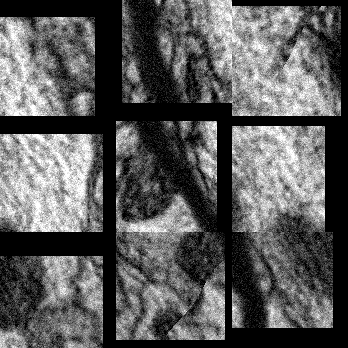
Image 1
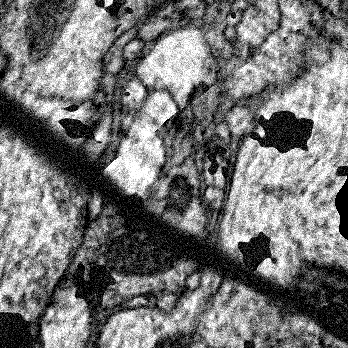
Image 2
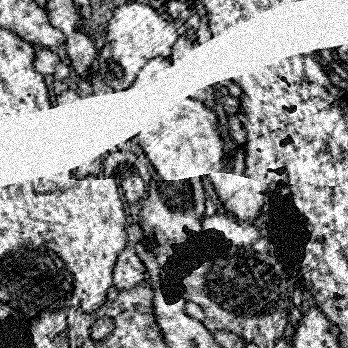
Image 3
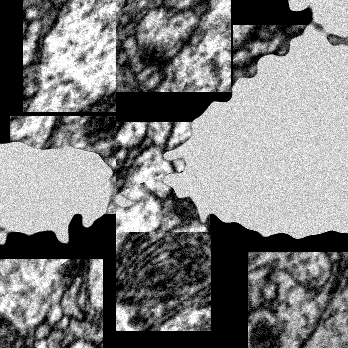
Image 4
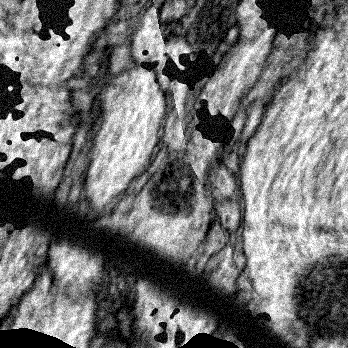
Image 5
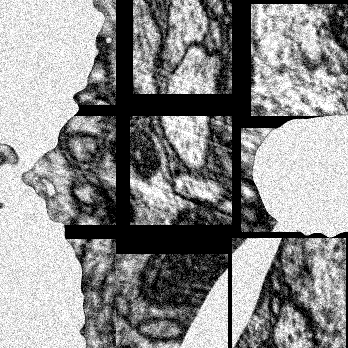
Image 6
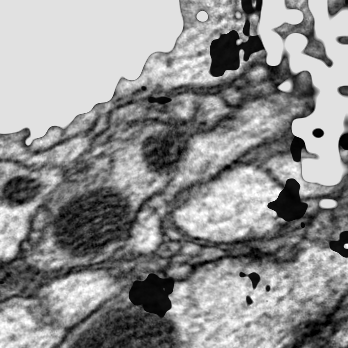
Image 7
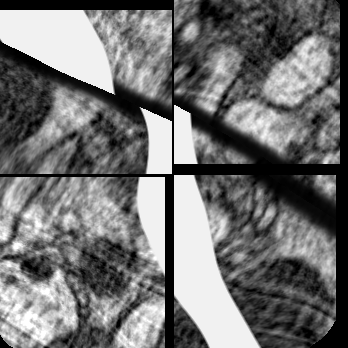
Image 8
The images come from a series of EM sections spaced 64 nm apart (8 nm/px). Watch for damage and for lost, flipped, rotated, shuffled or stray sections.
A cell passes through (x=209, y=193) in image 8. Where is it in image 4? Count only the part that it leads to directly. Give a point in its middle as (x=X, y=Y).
(x=87, y=330)

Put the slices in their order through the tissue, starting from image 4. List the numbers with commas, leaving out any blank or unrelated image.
4, 8, 7, 1, 5, 6, 3, 2

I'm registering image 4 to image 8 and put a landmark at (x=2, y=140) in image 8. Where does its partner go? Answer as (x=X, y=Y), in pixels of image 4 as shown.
(x=120, y=294)

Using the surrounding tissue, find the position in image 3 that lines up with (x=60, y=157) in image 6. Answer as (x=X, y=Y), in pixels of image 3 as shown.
(x=116, y=198)

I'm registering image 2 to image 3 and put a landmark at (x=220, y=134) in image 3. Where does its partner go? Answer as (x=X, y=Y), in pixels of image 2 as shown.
(x=119, y=139)

